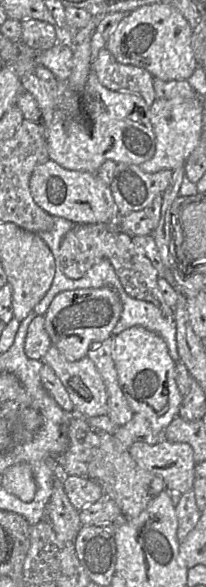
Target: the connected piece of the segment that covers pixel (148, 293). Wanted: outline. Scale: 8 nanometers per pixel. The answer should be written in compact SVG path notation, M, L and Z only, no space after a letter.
M112 223L77 224L64 236L60 245L60 260L66 277L80 279L102 259L110 261L126 294L154 304L165 318L175 321L174 310L167 305L158 287L157 270L144 249L136 245L130 235L123 233L121 227L116 228Z

